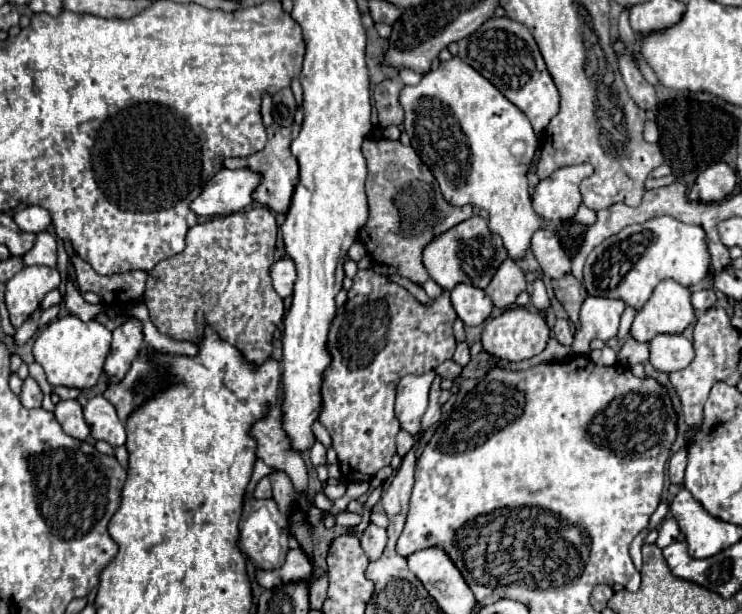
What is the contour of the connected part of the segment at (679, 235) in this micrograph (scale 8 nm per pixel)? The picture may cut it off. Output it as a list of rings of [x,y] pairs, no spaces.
[[[655,217],[641,225],[629,225],[597,245],[585,261],[583,285],[589,295],[623,299],[627,307],[639,311],[659,281],[671,277],[685,287],[695,285],[707,277],[709,263],[707,235],[701,227],[681,223],[673,217]]]

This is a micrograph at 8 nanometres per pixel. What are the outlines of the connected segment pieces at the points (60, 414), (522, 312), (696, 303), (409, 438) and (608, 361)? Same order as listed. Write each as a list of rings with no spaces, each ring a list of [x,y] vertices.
[[[59,401],[55,405],[53,413],[67,435],[71,435],[79,441],[85,441],[89,437],[89,427],[83,419],[83,411],[77,401]]]
[[[513,307],[513,309],[507,309],[503,315],[485,323],[483,333],[481,333],[481,345],[483,345],[483,351],[487,351],[499,359],[523,361],[523,359],[529,359],[529,357],[541,353],[547,345],[549,335],[551,335],[551,331],[539,313],[527,311],[523,307]]]
[[[701,289],[691,295],[691,303],[697,311],[707,311],[709,307],[713,307],[717,303],[717,295],[713,289]]]
[[[403,430],[399,431],[399,433],[396,435],[396,453],[400,457],[403,458],[415,444],[413,438],[414,437],[411,434]]]
[[[603,347],[603,349],[597,349],[597,351],[591,351],[589,355],[597,365],[615,365],[617,363],[617,355],[611,347]]]

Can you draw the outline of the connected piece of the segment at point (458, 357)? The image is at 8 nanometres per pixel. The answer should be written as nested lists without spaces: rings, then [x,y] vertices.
[[[465,341],[457,343],[452,360],[464,367],[465,365],[467,365],[467,363],[469,363],[470,358],[471,356],[469,352],[469,346],[467,345],[467,343]]]

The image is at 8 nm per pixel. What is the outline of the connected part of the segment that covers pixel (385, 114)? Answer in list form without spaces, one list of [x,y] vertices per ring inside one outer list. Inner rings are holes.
[[[401,69],[397,77],[385,79],[373,89],[373,99],[379,115],[379,125],[385,129],[389,125],[401,125],[403,123],[403,107],[399,103],[399,91],[405,85],[415,85],[423,79],[423,73],[411,71],[411,69]]]

